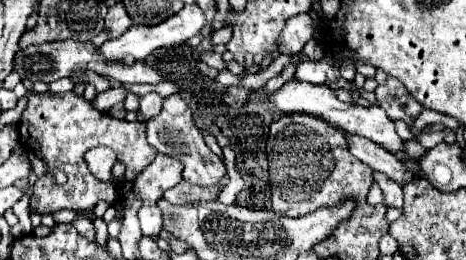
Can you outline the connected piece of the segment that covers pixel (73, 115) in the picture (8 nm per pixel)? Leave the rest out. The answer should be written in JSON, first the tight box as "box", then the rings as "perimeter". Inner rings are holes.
{"box":[19,93,157,215],"perimeter":[[[29,93],[27,107],[19,121],[19,141],[25,149],[41,153],[45,159],[45,175],[39,177],[33,185],[33,195],[29,201],[29,211],[39,215],[53,215],[61,209],[93,209],[97,201],[115,203],[119,197],[117,183],[103,183],[95,179],[83,159],[87,149],[109,145],[119,163],[125,165],[125,181],[133,183],[135,177],[157,157],[157,149],[147,141],[147,125],[141,121],[129,123],[125,119],[115,119],[109,113],[101,113],[91,107],[89,101],[77,97],[75,93]],[[61,169],[69,179],[63,185],[57,185],[53,171]]]}

